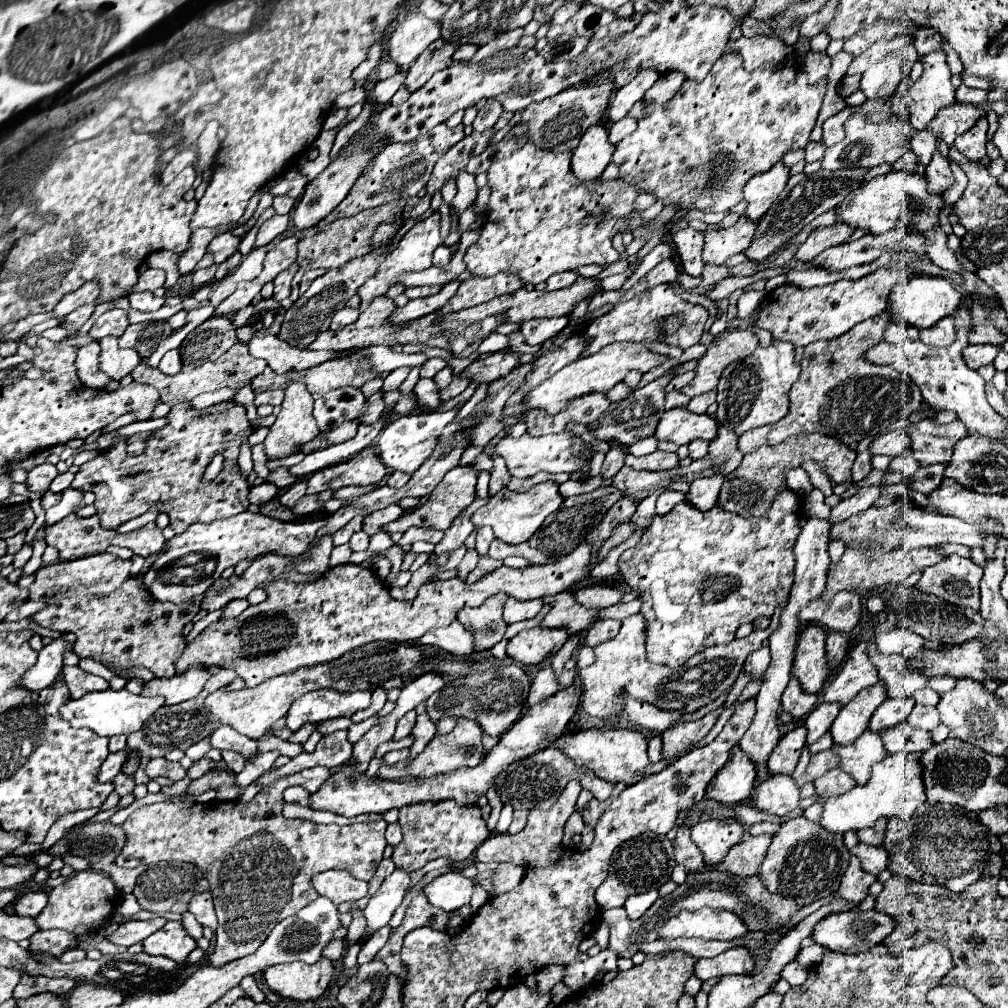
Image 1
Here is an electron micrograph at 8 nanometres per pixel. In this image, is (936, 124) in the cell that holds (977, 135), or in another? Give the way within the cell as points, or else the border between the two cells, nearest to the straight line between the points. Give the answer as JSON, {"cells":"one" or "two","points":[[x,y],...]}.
{"cells":"two","points":[[953,146],[955,139],[959,135],[965,134],[975,123],[980,122],[982,118],[986,118]]}

